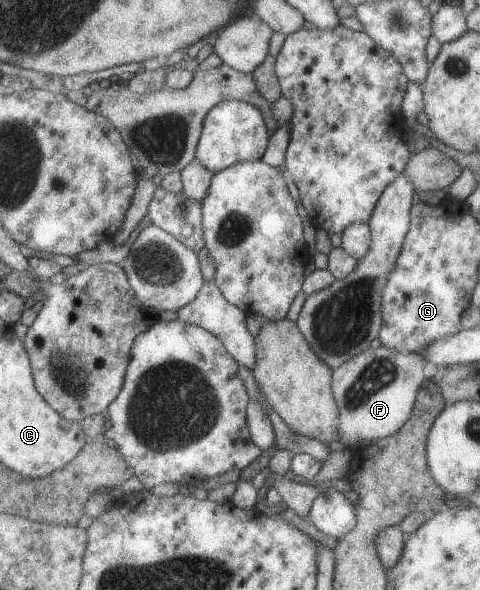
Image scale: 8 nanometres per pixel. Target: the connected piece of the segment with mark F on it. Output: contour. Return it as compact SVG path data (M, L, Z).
M386 347L359 352L331 370L331 393L338 409L337 440L345 445L394 434L412 416L417 392L424 384L425 358Z

